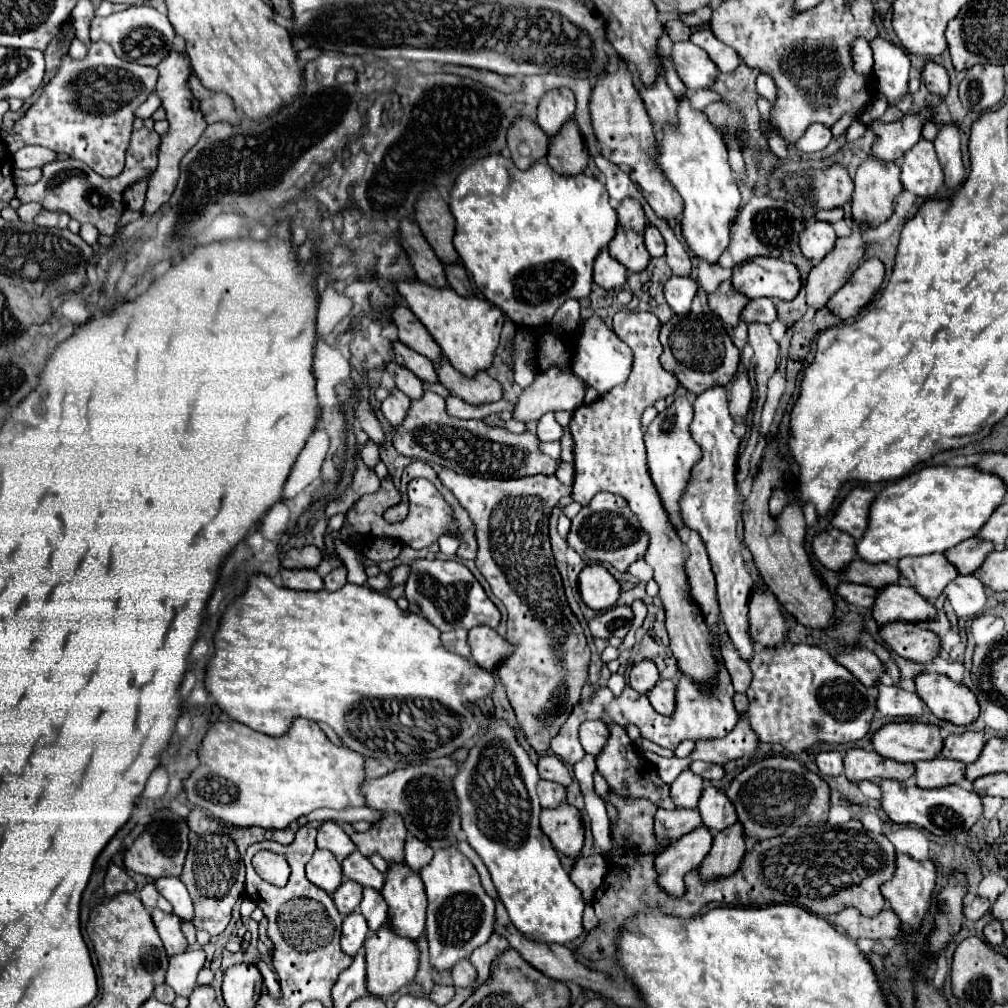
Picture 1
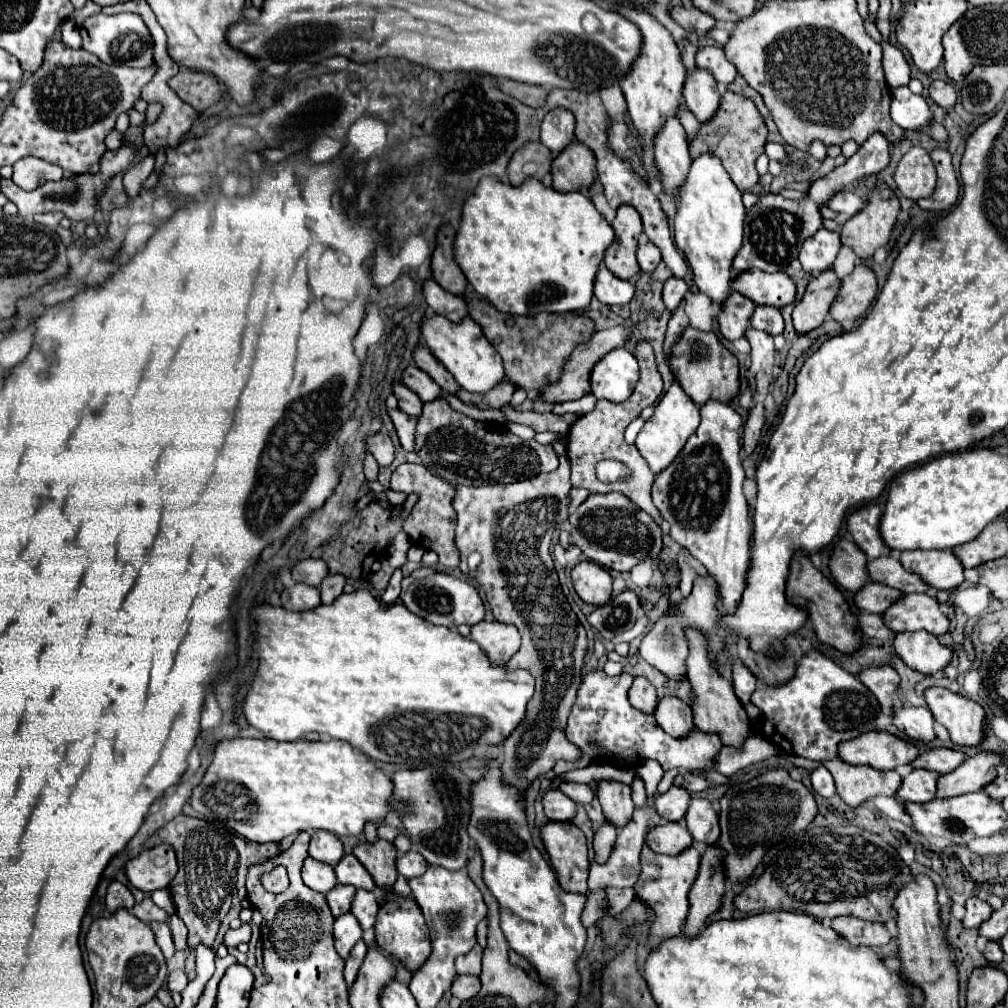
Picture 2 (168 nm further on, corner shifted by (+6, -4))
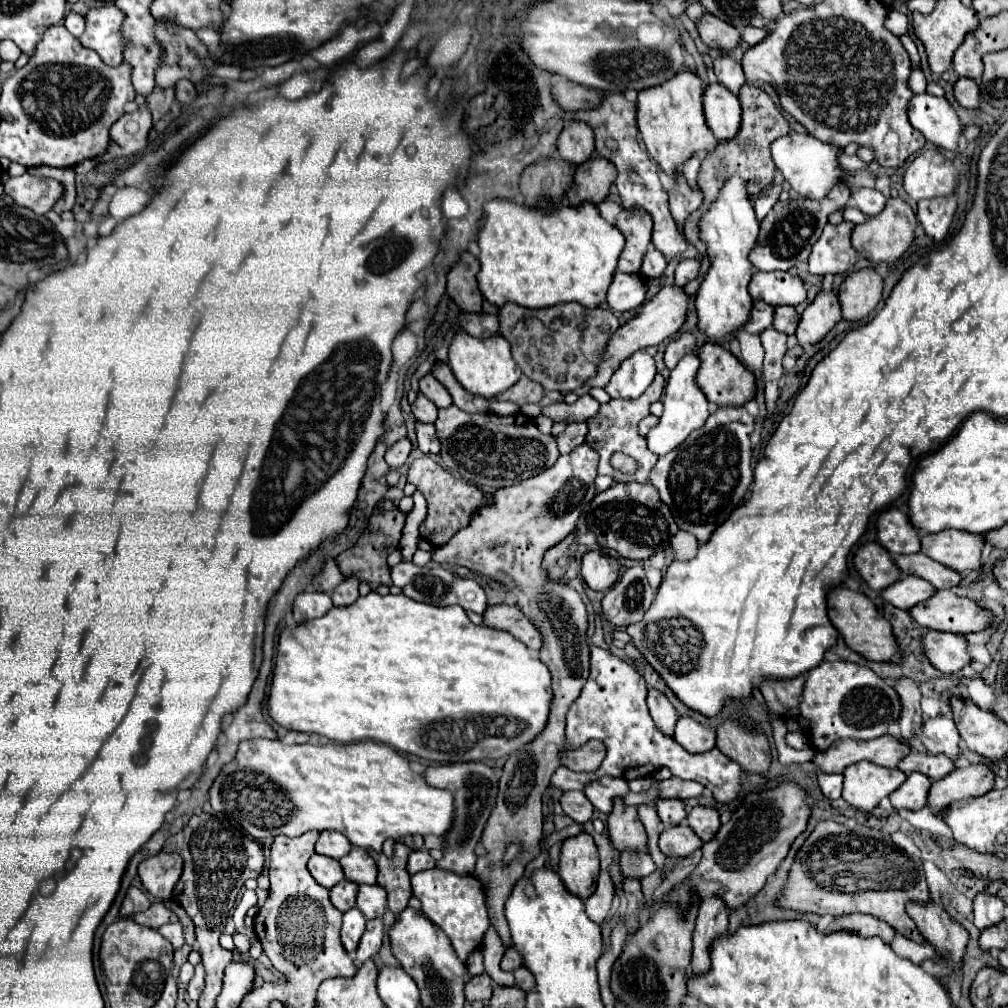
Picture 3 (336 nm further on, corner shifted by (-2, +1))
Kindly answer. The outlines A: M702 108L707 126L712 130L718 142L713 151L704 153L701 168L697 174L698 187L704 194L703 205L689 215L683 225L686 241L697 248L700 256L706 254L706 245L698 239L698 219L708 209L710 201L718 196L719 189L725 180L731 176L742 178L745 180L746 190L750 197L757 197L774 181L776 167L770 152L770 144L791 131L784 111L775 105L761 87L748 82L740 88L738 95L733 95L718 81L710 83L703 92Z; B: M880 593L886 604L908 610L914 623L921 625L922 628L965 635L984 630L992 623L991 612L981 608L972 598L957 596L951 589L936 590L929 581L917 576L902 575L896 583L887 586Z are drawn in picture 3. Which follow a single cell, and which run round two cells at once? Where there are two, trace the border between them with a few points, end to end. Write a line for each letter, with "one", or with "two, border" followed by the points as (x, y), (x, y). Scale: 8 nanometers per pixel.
A: two, border (738, 95), (737, 98), (741, 109), (739, 126), (730, 138), (718, 141)
B: two, border (936, 590), (923, 601), (907, 609)

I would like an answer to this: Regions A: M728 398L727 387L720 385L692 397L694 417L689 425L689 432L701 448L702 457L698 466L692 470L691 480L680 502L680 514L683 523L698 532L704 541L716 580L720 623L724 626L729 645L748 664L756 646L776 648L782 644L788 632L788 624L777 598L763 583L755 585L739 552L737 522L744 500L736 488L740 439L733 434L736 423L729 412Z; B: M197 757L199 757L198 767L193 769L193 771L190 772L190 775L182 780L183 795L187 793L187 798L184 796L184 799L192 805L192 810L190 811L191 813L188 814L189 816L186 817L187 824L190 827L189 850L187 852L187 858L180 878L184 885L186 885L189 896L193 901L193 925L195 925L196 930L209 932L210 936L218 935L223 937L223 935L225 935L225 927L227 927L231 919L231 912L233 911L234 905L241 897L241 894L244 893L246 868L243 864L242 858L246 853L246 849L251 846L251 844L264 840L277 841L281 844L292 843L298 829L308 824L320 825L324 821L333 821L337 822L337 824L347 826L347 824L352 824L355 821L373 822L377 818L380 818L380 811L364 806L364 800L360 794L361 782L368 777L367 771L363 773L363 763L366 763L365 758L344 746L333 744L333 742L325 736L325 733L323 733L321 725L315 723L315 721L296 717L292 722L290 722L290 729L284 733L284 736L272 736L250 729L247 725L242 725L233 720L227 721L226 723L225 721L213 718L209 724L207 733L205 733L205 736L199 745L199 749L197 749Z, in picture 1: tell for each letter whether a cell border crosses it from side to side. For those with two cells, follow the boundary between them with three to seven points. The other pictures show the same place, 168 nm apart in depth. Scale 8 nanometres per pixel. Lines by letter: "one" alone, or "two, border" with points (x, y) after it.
A: two, border (755, 585), (747, 604), (747, 632), (755, 646)
B: two, border (363, 806), (320, 807), (299, 816), (282, 829), (229, 825), (200, 807), (192, 807)

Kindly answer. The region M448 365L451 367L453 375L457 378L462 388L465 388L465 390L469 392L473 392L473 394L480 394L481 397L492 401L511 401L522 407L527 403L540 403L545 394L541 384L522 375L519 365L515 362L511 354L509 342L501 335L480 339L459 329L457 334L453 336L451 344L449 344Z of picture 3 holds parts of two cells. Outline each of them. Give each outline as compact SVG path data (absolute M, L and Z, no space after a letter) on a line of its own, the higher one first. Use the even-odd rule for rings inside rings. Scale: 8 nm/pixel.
M462 329L458 330L449 344L448 365L462 388L490 400L511 388L522 376L519 365L511 354L509 342L505 338L495 335L480 339Z
M522 375L516 384L513 384L508 390L504 390L503 392L500 392L500 394L495 395L491 400L511 401L522 407L527 403L540 403L544 394L545 391L541 384Z

